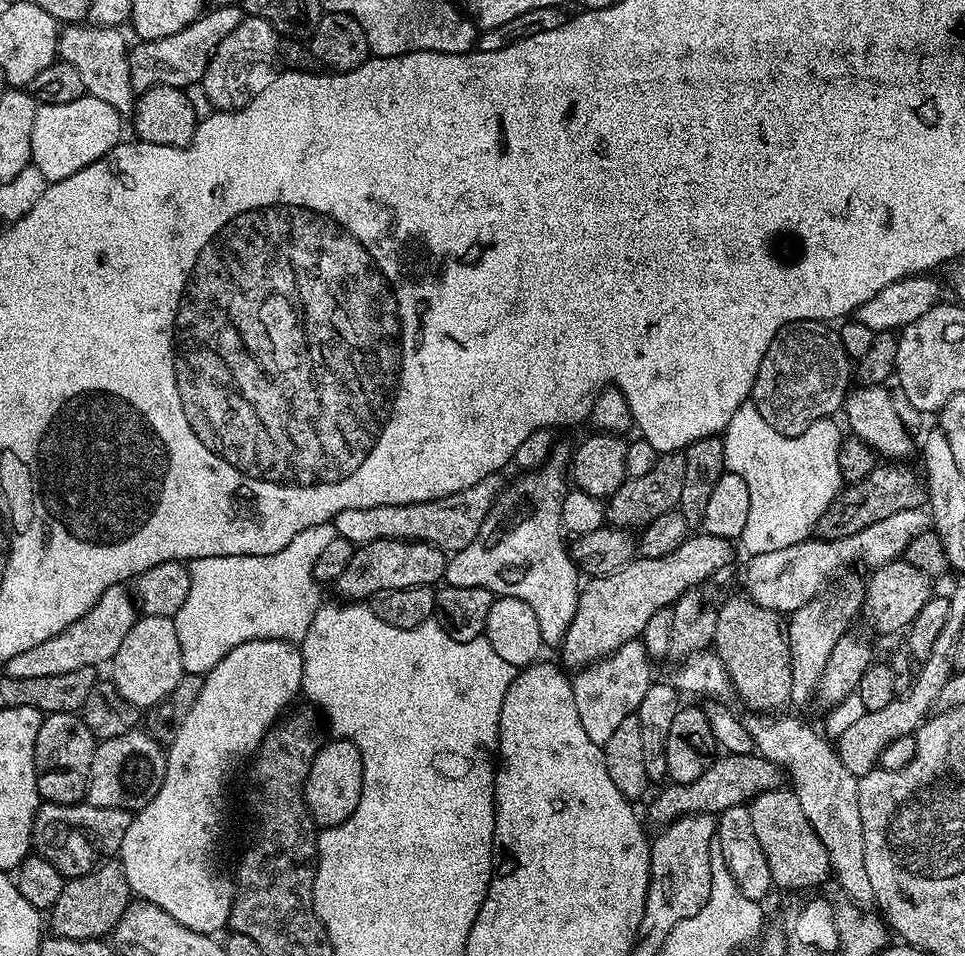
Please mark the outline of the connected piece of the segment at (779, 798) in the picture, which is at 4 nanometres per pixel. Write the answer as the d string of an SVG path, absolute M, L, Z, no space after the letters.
M777 790L763 792L750 804L750 818L754 818L754 834L766 862L770 866L773 885L779 888L812 888L829 879L832 863L828 860L826 846L810 826L795 791Z

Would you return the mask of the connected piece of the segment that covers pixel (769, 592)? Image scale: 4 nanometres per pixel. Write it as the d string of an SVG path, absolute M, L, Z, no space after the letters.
M923 507L904 509L849 537L837 540L809 538L794 546L785 546L783 550L757 551L753 555L756 557L744 568L743 591L751 600L758 602L758 606L791 614L819 596L830 582L847 573L851 564L865 564L868 570L875 570L891 560L901 559L906 546L910 546L918 534L929 531L929 528L930 516Z

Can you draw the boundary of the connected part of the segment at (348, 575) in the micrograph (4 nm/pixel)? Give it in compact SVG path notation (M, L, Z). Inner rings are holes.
M379 540L369 544L361 544L350 558L350 566L334 582L334 588L341 592L343 599L348 602L364 602L378 590L398 590L413 588L416 584L436 586L443 581L446 554L433 544L424 544L420 540Z

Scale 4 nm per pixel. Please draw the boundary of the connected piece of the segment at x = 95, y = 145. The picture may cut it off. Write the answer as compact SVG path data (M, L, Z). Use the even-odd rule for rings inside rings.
M87 94L74 98L74 102L40 104L34 114L34 130L30 133L31 164L42 170L50 182L70 178L70 174L78 174L78 170L90 166L90 162L98 162L98 158L121 143L120 120L121 113L110 106L110 102Z

